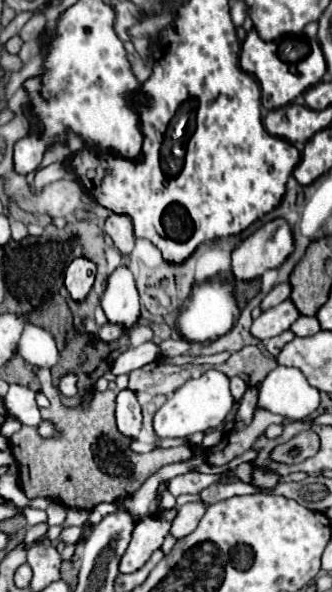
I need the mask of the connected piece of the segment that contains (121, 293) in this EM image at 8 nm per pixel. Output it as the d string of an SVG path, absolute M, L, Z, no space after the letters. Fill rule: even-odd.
M125 265L115 269L115 273L109 277L107 289L101 299L101 307L109 323L121 325L125 333L137 323L141 315L139 293L135 287L135 279Z

